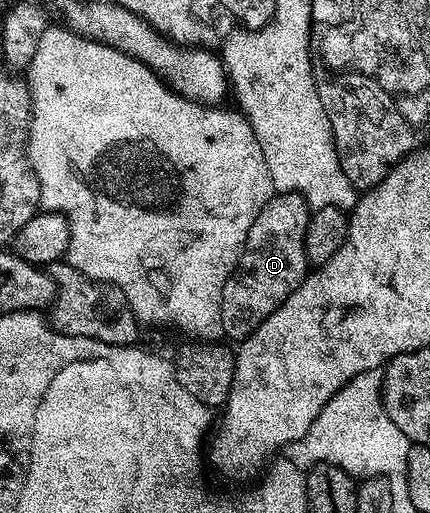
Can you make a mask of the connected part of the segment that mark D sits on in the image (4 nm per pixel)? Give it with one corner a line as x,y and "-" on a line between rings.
276,192
262,206
250,234
246,234
244,249
236,269
222,290
220,321
222,333
229,341
244,340
264,321
288,295
303,282
310,271
306,258
306,226
310,209
296,192

